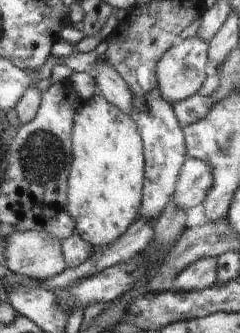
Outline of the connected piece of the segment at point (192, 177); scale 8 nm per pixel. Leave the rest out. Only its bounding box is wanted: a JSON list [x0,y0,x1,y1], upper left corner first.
[172,156,212,212]

